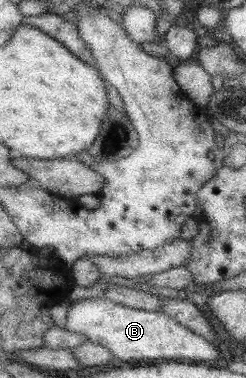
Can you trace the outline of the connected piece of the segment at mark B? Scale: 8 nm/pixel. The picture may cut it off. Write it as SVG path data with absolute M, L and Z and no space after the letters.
M99 297L68 303L63 329L81 333L86 341L107 347L113 358L123 362L158 358L177 362L211 362L219 358L219 350L213 343L192 333L163 311L129 308Z

